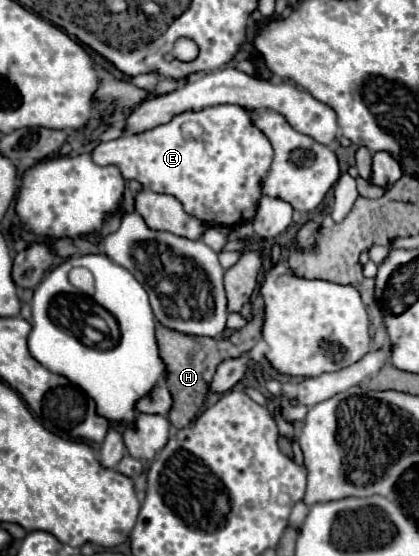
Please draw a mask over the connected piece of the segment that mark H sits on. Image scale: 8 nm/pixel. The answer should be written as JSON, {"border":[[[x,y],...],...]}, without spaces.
{"border":[[[258,309],[246,327],[234,331],[234,335],[228,339],[218,339],[218,343],[188,343],[186,333],[172,331],[160,323],[156,325],[158,349],[160,349],[160,355],[168,369],[166,383],[172,393],[172,399],[174,399],[174,407],[168,415],[168,419],[174,427],[184,429],[196,419],[196,415],[200,413],[200,409],[206,401],[206,395],[210,391],[210,383],[216,373],[216,367],[228,357],[238,357],[238,355],[250,351],[254,347],[254,343],[262,339],[262,325],[264,325],[264,309]]]}

